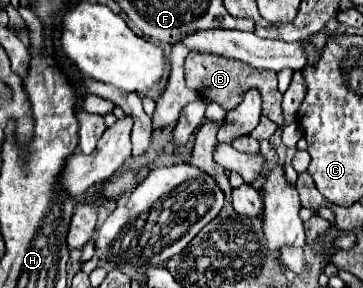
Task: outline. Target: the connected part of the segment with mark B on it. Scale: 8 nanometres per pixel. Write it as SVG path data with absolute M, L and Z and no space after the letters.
M189 53L185 57L185 81L187 87L195 89L201 97L219 103L225 111L235 109L241 99L243 93L247 89L259 89L261 97L263 97L263 115L269 117L271 121L261 121L255 129L253 129L253 137L267 139L271 137L271 133L275 133L277 125L283 127L283 115L281 115L281 93L277 89L277 73L273 71L261 71L261 69L253 69L247 63L237 63L237 59L225 59L225 57L215 57L215 55L201 55L201 53Z

